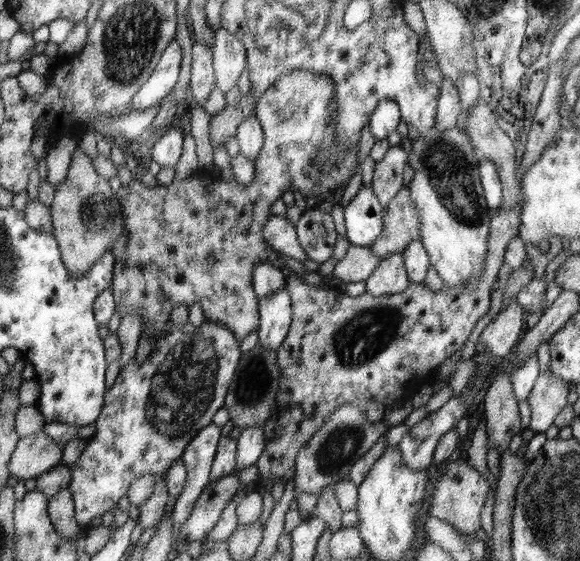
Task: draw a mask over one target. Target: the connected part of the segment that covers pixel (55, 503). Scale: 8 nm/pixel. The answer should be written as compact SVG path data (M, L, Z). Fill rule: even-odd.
M64 488L51 496L48 504L52 523L63 536L75 536L79 532L79 522L75 517L75 504L70 489Z

